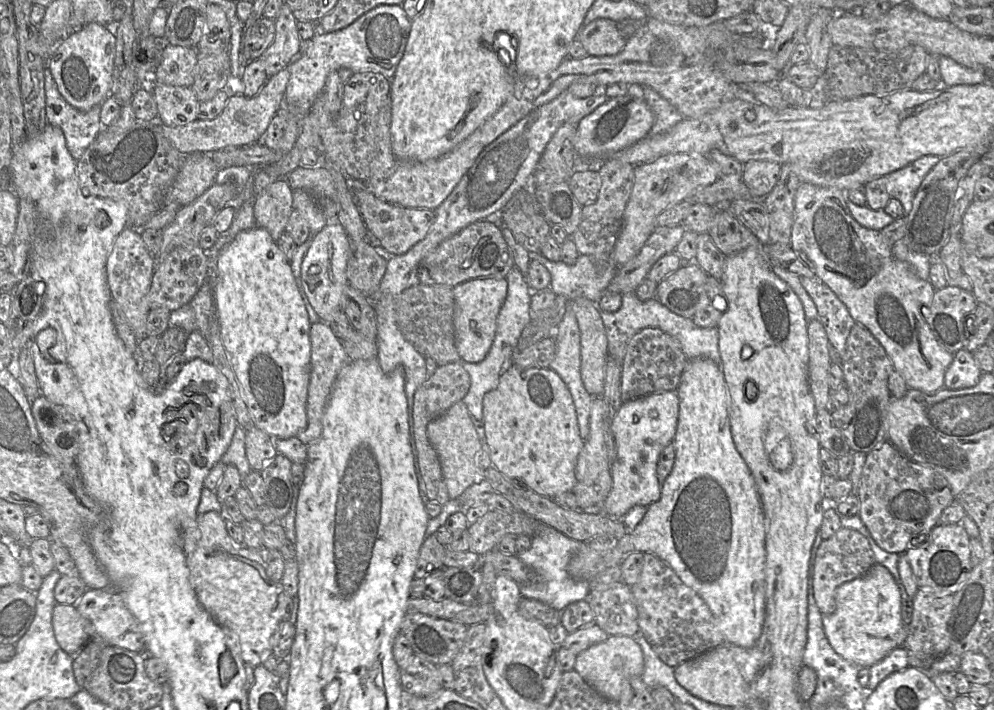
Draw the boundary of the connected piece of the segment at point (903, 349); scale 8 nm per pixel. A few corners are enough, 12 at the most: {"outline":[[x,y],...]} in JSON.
{"outline":[[805,181],[791,247],[878,340],[908,388],[954,354],[923,316],[933,285]]}

